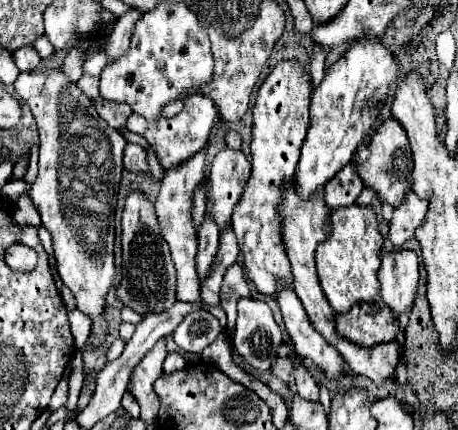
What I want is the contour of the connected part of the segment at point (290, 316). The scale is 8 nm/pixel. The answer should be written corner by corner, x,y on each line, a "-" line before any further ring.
279,282
277,286
277,302
283,314
285,328
295,344
295,352
303,360
311,360
319,368
327,372
329,378
339,376
343,372
343,358
341,354
311,326
303,304
299,302
293,286

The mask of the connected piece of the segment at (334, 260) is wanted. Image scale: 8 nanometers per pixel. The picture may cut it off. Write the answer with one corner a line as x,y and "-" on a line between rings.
349,206
331,210
329,214
329,234
317,246
315,262
319,282
323,292
337,314
345,314
357,302
377,302
379,282
377,270
381,266
379,252
383,248
383,236
379,232
379,222
371,206

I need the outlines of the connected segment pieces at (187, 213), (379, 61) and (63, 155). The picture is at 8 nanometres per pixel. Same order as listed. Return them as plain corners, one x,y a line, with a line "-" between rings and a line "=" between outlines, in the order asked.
201,150
199,154
195,154
193,158
183,162
183,166
177,166
177,168
169,170
161,180
161,192
155,200
161,234
171,248
171,256
173,256
175,268
177,268
177,300
179,302
199,300
199,276
195,274
197,232
193,228
193,214
191,212
193,212
193,194
201,186
201,182
205,180
205,174
203,174
205,152
207,150
=
369,38
357,40
357,42
347,50
347,54
325,72
325,78
323,78
323,82
319,84
319,88
313,90
313,98
311,98
311,124
309,124
307,136
305,136
305,140
303,140
301,158
299,158
297,172
295,172
295,192
297,192
303,200
309,200
309,198
315,196
317,192
321,192
323,186
325,186
347,162
351,162
357,146
365,140
365,134
371,134
373,126
377,124
381,100
387,98
389,86
393,86
397,80
399,80
399,70
397,70
397,64
395,64
395,60
393,60
391,50
385,48
383,44
379,44
377,40
369,40
=
59,70
46,72
20,73
15,80
15,90
23,98
23,102
29,104
37,126
39,126
39,174
31,188
33,204
37,206
41,214
43,226
53,236
53,248
57,256
57,270
63,280
63,284
71,290
75,296
77,308
87,314
93,322
89,344
93,348
99,348
107,338
107,318
105,318
105,298
109,288
115,280
115,254
113,254
113,242
115,242
115,206
117,206
117,190
121,182
121,170
123,170
123,148
125,140
123,136
107,126
103,118
97,114
97,110
91,106
89,98
81,94
77,86
73,86
65,74

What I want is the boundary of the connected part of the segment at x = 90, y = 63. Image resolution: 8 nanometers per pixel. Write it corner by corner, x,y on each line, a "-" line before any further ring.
100,49
90,55
85,61
85,72
91,74
91,76
99,76
99,72
103,70
103,66
107,64
107,58
105,58
105,50

